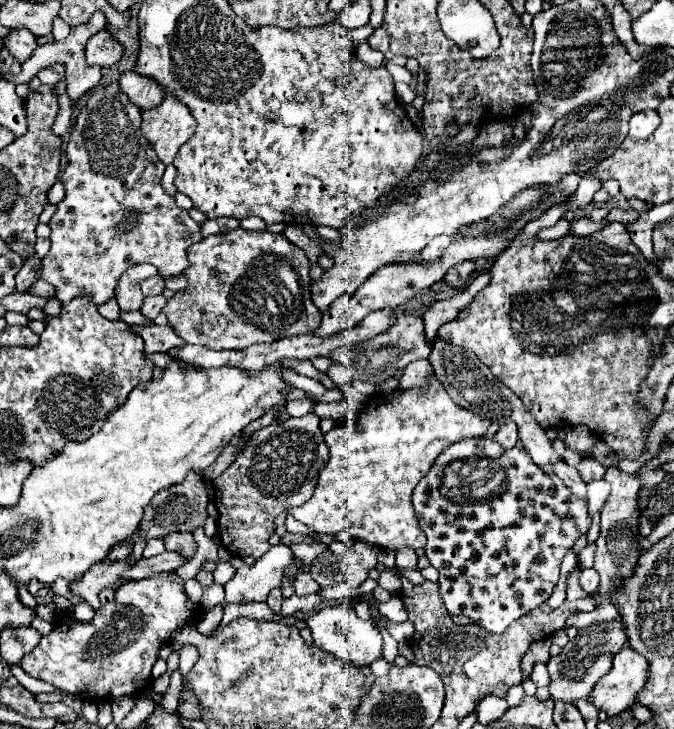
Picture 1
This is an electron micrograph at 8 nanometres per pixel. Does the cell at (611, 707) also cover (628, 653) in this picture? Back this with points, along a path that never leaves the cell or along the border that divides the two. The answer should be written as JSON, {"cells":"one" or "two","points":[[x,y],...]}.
{"cells":"one","points":[[621,695]]}

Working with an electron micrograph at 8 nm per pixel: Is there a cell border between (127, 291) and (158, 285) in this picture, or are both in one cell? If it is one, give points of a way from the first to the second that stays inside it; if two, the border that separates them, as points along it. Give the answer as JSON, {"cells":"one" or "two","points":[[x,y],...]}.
{"cells":"two","points":[[145,297],[141,289],[141,283],[145,279],[159,275]]}

